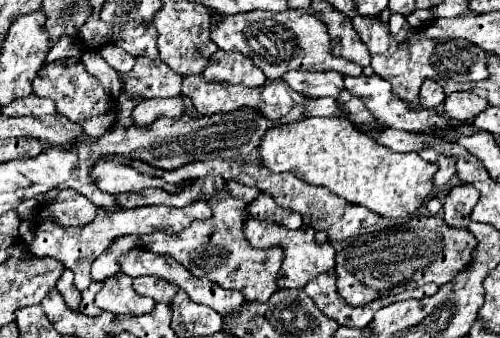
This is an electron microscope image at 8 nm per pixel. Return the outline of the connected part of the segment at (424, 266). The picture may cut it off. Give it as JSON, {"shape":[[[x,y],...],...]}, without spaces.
{"shape":[[[413,216],[403,224],[371,232],[355,238],[337,252],[337,290],[351,306],[363,306],[371,300],[393,296],[403,290],[419,288],[427,282],[447,284],[461,272],[477,246],[475,236],[467,228],[451,228],[441,216]]]}

